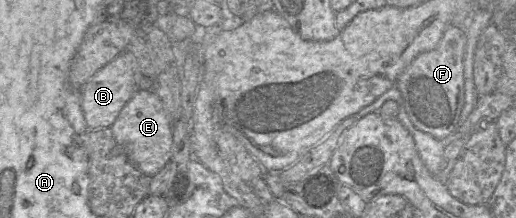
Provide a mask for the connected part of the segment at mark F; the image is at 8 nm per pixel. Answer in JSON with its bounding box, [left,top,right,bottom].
[396,26,466,140]

